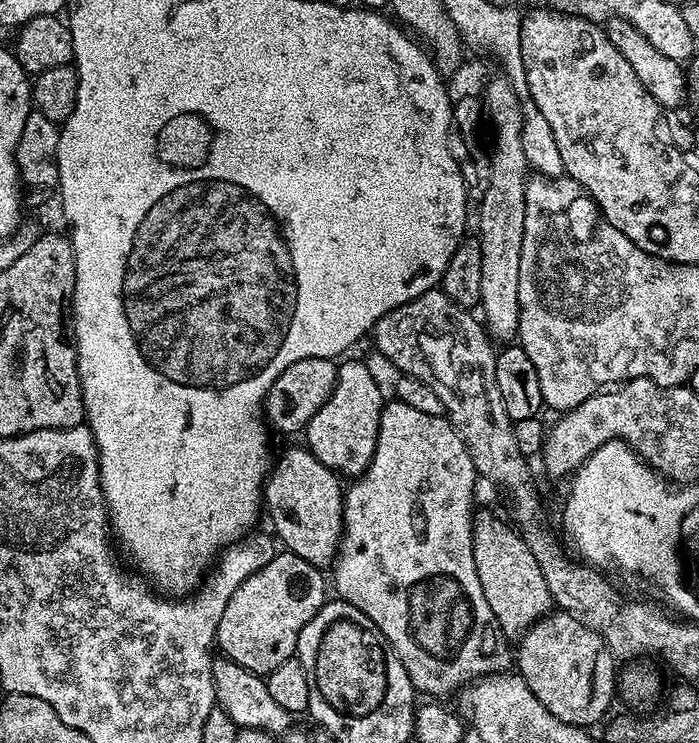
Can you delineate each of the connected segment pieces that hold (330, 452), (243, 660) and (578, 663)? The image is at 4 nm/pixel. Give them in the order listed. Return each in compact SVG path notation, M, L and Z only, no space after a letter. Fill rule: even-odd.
M348 360L336 369L336 385L326 398L322 410L310 418L306 429L306 447L332 472L344 478L361 476L374 458L378 442L380 415L386 395L380 389L376 376L360 360Z
M287 550L277 551L276 556L270 558L266 566L262 566L262 570L250 574L250 578L246 578L246 582L242 582L242 586L234 590L226 610L222 610L215 647L219 651L221 648L224 651L221 653L238 666L250 670L256 676L267 677L268 673L274 670L274 666L282 666L282 662L295 657L298 634L302 634L302 626L306 626L306 622L310 622L310 618L314 618L314 614L318 614L318 610L326 602L324 580L326 584L325 573L306 562L306 558L298 558L298 554Z
M556 610L529 626L517 644L514 664L518 675L554 718L567 724L593 726L607 714L612 695L618 692L618 660L598 633L569 612Z

